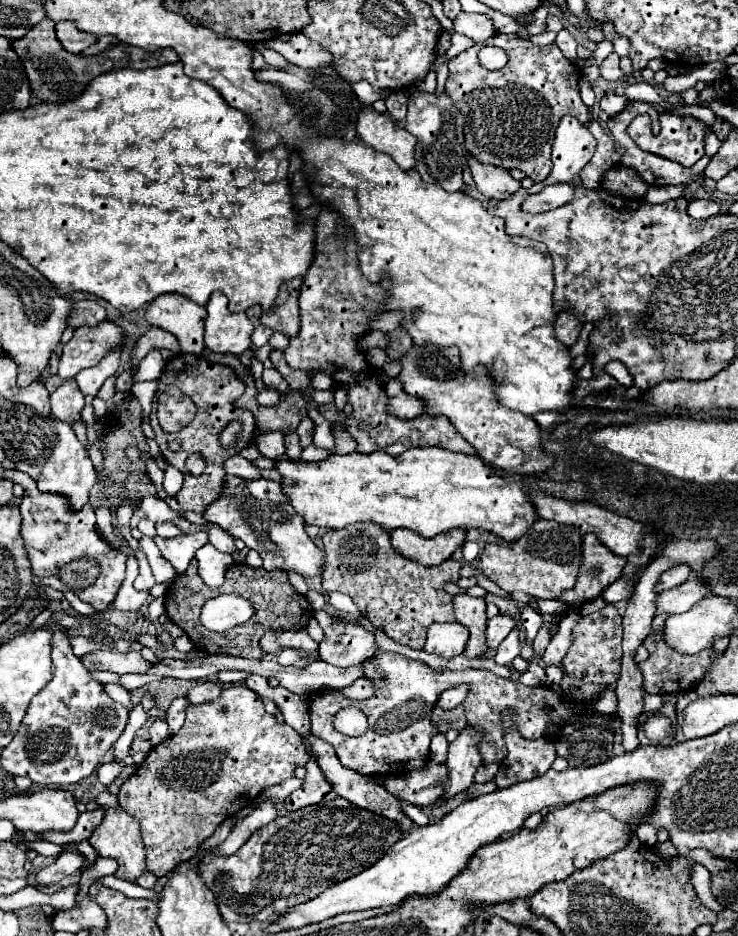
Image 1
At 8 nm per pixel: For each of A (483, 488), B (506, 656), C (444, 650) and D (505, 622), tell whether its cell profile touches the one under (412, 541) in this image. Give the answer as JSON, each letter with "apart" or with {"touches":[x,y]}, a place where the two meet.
{"A":{"touches":[428,537]},"B":"apart","C":"apart","D":"apart"}

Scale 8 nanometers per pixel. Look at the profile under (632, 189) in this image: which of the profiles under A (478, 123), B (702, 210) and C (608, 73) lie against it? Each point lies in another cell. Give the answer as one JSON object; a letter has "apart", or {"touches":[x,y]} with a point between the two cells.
{"A":{"touches":[606,173]},"B":"apart","C":"apart"}

